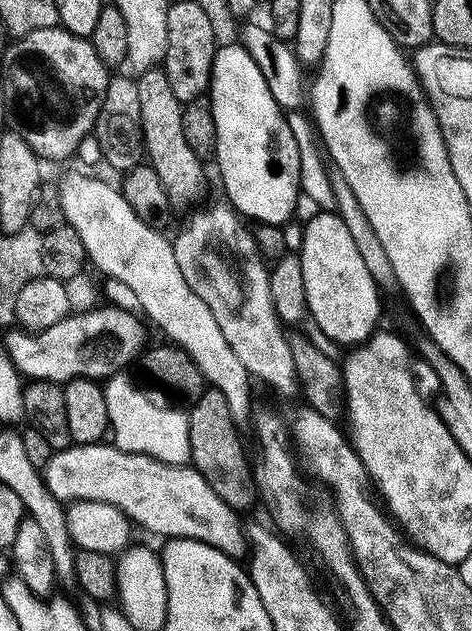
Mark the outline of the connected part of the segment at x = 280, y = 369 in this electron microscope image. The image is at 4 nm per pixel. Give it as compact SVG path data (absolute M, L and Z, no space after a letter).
M230 206L211 207L208 211L201 211L191 219L191 224L180 233L179 236L174 236L173 242L175 245L175 252L177 253L177 265L181 265L181 273L185 273L185 281L189 281L189 289L193 289L193 293L197 293L197 297L201 297L201 301L205 301L205 305L209 305L209 309L213 313L213 317L217 317L217 325L221 325L221 333L225 333L225 341L229 341L229 345L233 349L233 353L237 353L241 365L245 365L245 369L256 380L259 379L263 383L268 383L269 386L275 390L280 391L283 395L300 394L300 382L297 373L297 366L294 364L293 353L291 352L291 344L289 336L287 337L284 324L281 322L279 314L275 311L273 305L273 293L271 292L271 273L268 264L265 262L262 253L257 249L257 241L253 234L252 228L244 222L238 211L232 209Z

